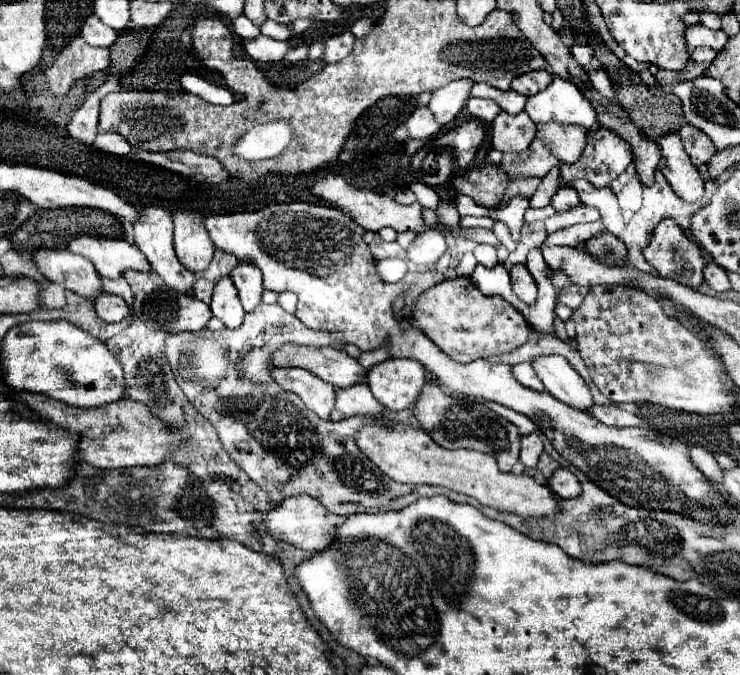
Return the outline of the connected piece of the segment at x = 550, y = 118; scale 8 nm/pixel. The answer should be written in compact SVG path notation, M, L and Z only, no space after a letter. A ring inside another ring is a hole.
M555 78L545 90L529 96L525 112L537 126L557 122L591 128L597 124L595 110L591 108L589 100L581 96L575 84L567 84L563 78Z

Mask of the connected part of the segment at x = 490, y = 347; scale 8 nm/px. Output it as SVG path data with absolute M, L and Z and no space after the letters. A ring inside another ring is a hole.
M449 278L425 290L413 308L411 320L457 362L473 362L477 358L511 352L523 346L531 334L531 326L523 320L523 314L499 296L483 296L469 278Z

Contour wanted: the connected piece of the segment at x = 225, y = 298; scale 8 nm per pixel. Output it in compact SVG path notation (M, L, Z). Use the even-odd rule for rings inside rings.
M223 278L221 282L217 282L215 296L213 296L209 308L211 308L213 316L219 318L225 324L225 328L229 328L229 330L235 330L243 324L245 312L241 308L235 286L231 284L231 278Z

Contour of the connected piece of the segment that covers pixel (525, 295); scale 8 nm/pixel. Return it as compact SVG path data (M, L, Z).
M519 264L511 268L511 286L513 292L517 294L517 298L521 298L525 304L533 306L537 302L537 284L531 278L531 274L527 272L527 266Z

